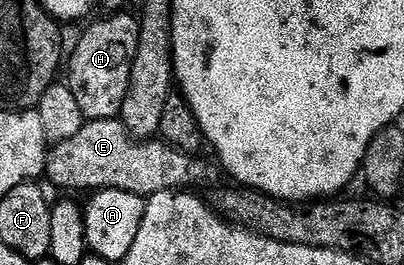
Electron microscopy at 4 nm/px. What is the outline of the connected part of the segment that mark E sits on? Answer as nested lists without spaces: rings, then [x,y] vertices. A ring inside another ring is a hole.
[[[120,119],[90,120],[79,130],[79,134],[75,134],[75,138],[67,138],[67,142],[59,142],[49,148],[49,159],[45,162],[44,175],[49,176],[50,182],[55,187],[70,188],[73,192],[92,194],[110,188],[148,198],[160,192],[189,190],[194,187],[192,184],[203,183],[209,176],[209,168],[200,160],[201,158],[192,152],[181,152],[160,138],[144,142],[136,140],[125,129]]]

